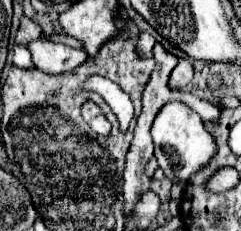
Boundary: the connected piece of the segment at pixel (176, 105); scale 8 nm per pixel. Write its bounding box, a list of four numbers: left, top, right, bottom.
[152,102,216,184]

